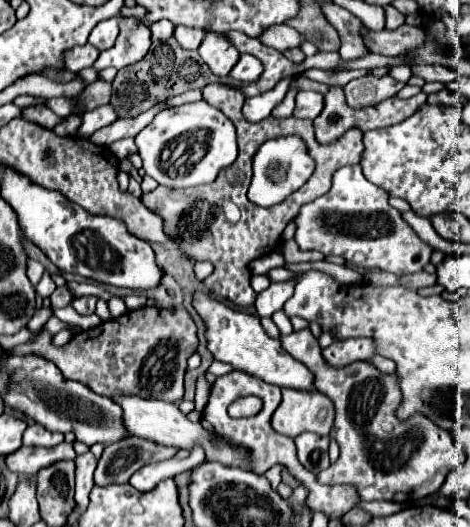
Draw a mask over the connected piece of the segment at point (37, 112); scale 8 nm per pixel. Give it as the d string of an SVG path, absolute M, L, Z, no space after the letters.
M33 105L33 107L23 109L23 119L39 123L39 125L43 125L47 129L53 129L55 125L59 125L61 121L65 121L63 117L57 117L49 107L43 107L43 105Z

